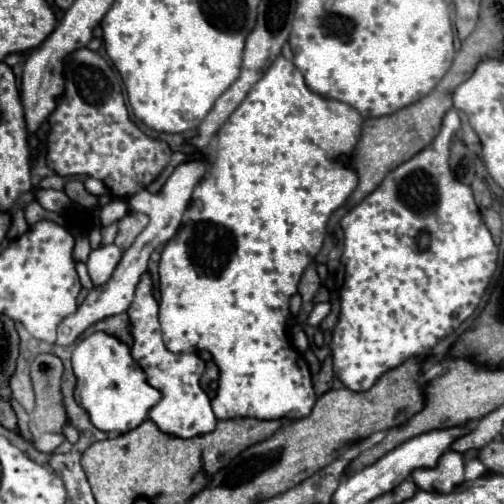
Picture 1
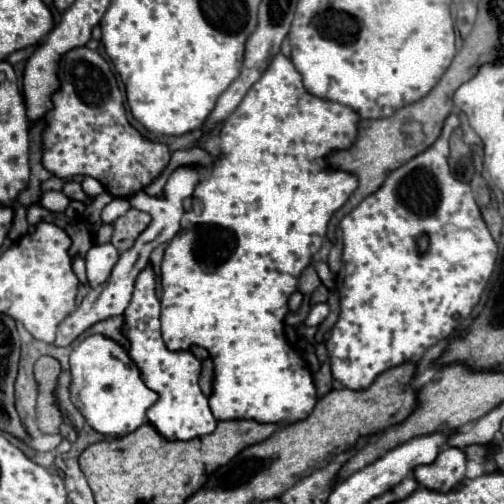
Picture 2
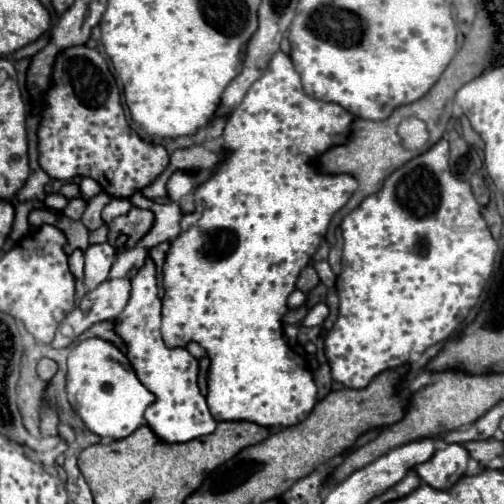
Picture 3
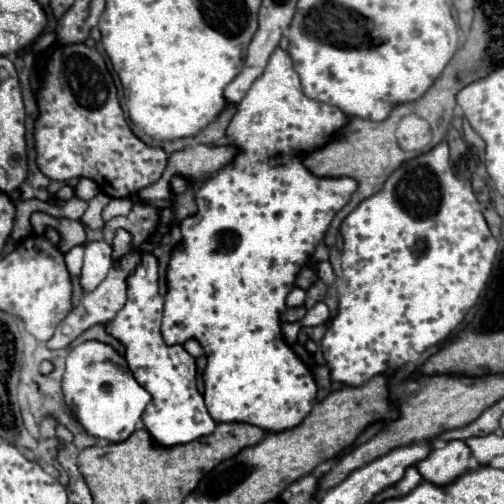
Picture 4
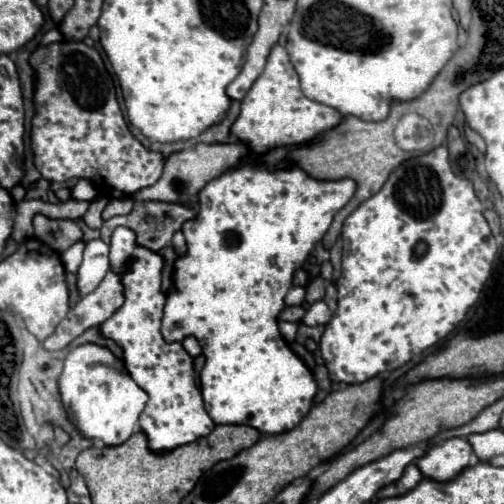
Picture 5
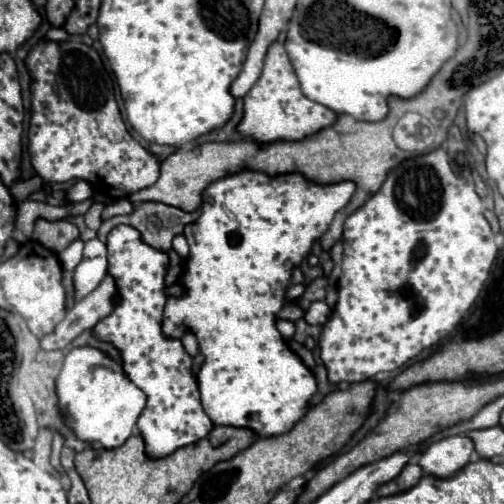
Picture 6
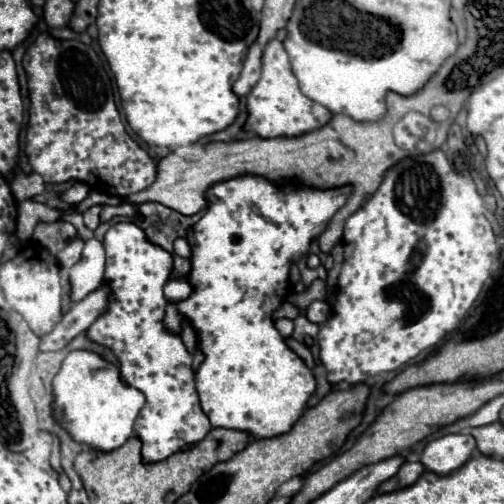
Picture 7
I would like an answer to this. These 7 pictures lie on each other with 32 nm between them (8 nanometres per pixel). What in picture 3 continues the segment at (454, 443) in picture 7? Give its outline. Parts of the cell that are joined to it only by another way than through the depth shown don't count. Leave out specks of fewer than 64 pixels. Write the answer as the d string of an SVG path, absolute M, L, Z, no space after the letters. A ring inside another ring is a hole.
M448 444L442 450L436 450L430 460L416 466L418 476L424 484L432 484L432 488L448 490L460 476L466 474L468 450L464 444Z

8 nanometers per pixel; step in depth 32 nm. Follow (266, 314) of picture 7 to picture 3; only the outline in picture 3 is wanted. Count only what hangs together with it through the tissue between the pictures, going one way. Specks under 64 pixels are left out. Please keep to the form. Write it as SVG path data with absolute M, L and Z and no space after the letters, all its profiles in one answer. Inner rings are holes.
M282 50L276 52L276 56L272 56L264 74L250 86L248 94L238 104L238 108L232 112L232 116L224 128L224 150L230 152L228 154L230 158L226 162L222 162L210 174L210 178L208 176L202 178L202 182L194 190L196 210L192 214L182 216L182 220L180 220L182 232L170 244L166 264L164 264L164 290L166 290L166 294L164 294L164 308L162 308L162 338L164 338L164 344L168 348L176 348L176 346L184 348L188 342L198 342L206 350L206 354L210 358L206 402L208 402L208 410L212 412L212 418L216 422L248 420L248 422L260 424L264 428L278 430L278 428L288 428L288 426L304 420L316 404L316 384L312 380L312 374L310 374L306 362L286 344L284 332L282 332L282 316L288 312L286 298L296 288L296 278L298 278L300 270L310 262L312 254L318 250L332 216L348 202L348 198L356 190L356 180L352 176L318 174L314 168L310 168L312 156L318 156L320 152L324 152L332 144L342 144L348 138L348 134L352 130L352 122L354 122L354 116L350 112L346 112L344 108L340 108L338 104L330 104L330 102L322 102L322 100L306 96L302 90L302 84L300 84L300 76L292 66L290 56L284 54Z

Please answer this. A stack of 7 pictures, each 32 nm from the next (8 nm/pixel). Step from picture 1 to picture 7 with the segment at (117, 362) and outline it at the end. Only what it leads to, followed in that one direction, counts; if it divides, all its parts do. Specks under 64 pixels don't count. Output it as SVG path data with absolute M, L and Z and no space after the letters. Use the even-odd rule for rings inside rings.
M74 350L64 358L60 372L52 380L52 396L54 396L54 402L52 402L54 420L70 432L72 440L76 440L78 444L84 444L92 450L98 450L98 452L112 452L112 450L120 448L132 436L134 420L146 402L142 392L126 386L120 380L116 366L108 364L98 354L88 352L88 350Z

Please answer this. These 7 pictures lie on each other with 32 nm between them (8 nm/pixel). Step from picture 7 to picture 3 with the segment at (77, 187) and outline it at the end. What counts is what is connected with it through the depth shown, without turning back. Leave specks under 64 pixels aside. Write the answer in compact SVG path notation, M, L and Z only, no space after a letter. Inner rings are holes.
M82 178L82 182L80 182L80 196L82 196L84 200L94 198L98 192L100 192L100 186L98 186L96 180L92 180L92 178Z

